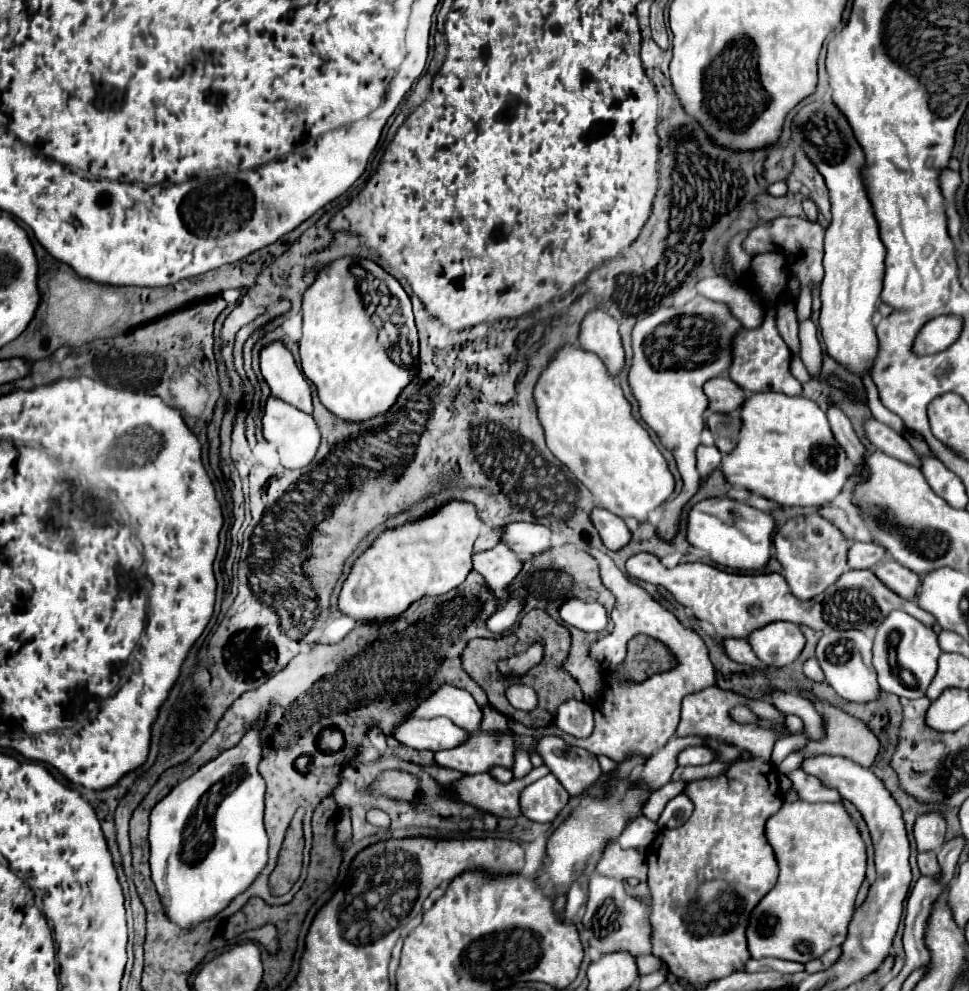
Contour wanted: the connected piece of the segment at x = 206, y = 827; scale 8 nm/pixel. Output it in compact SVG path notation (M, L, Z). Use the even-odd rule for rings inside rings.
M256 724L256 728L252 728L244 740L232 748L222 752L216 760L204 764L196 774L192 774L188 780L176 784L168 796L164 796L152 810L150 816L150 868L152 868L152 880L156 884L156 890L160 894L160 900L170 916L170 920L174 920L180 926L192 926L196 924L196 920L208 920L208 916L216 916L216 912L222 912L234 896L242 894L260 874L260 870L266 866L268 860L268 836L264 830L264 780L260 780L260 772L258 772L258 762L260 762L260 724Z

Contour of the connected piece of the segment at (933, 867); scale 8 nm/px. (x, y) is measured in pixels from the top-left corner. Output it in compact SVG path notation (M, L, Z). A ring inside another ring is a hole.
M920 852L918 854L918 866L924 876L934 876L940 872L940 866L936 862L936 852Z

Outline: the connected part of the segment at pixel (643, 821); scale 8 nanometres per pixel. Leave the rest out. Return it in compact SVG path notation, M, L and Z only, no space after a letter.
M636 816L636 820L630 820L626 830L628 832L622 832L618 838L622 848L648 848L658 834L656 822L648 820L646 816Z

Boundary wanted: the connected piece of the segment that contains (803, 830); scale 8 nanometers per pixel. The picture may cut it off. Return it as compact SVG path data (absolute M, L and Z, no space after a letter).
M784 802L780 812L766 822L766 838L776 850L780 876L778 884L760 900L750 916L748 948L752 958L772 956L806 964L820 958L828 948L844 944L848 936L848 924L854 916L854 900L866 878L866 844L842 802Z

